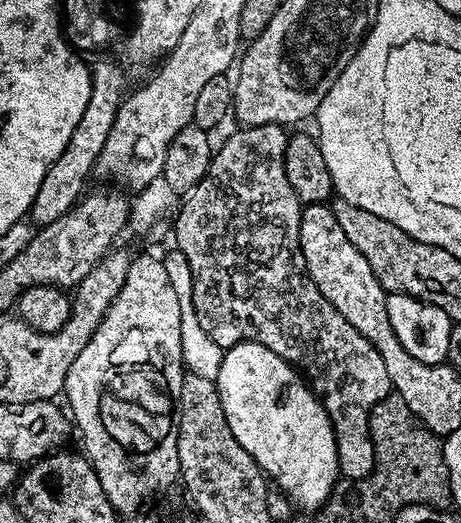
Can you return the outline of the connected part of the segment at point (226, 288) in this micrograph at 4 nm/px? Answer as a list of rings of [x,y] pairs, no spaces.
[[[278,124],[254,126],[253,128],[241,127],[239,131],[234,133],[221,148],[219,145],[215,149],[208,173],[202,178],[202,182],[198,182],[196,188],[193,188],[183,197],[182,203],[175,213],[175,216],[177,216],[176,242],[174,244],[186,256],[192,270],[193,304],[200,316],[201,325],[208,332],[210,338],[223,350],[235,346],[236,336],[240,336],[240,332],[260,332],[260,336],[264,336],[264,332],[272,332],[272,328],[276,328],[276,308],[280,308],[280,304],[284,304],[284,302],[288,302],[288,304],[284,304],[284,308],[292,308],[292,304],[296,304],[296,288],[310,286],[312,281],[304,265],[304,255],[300,253],[300,213],[302,205],[299,198],[295,196],[294,190],[291,189],[284,169],[284,155],[290,137],[289,133]]]

